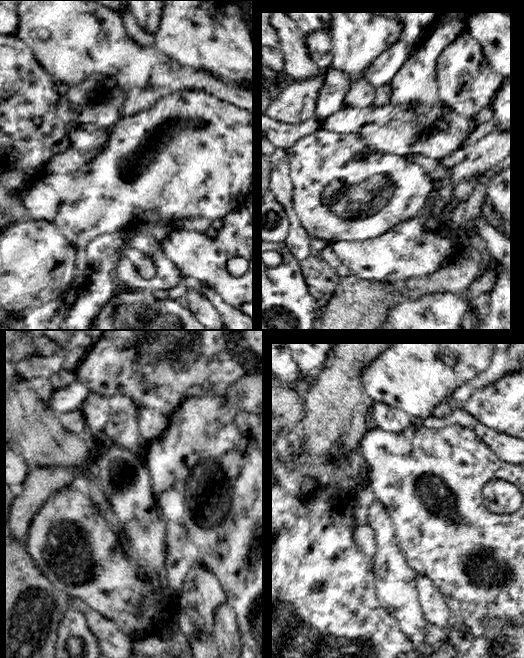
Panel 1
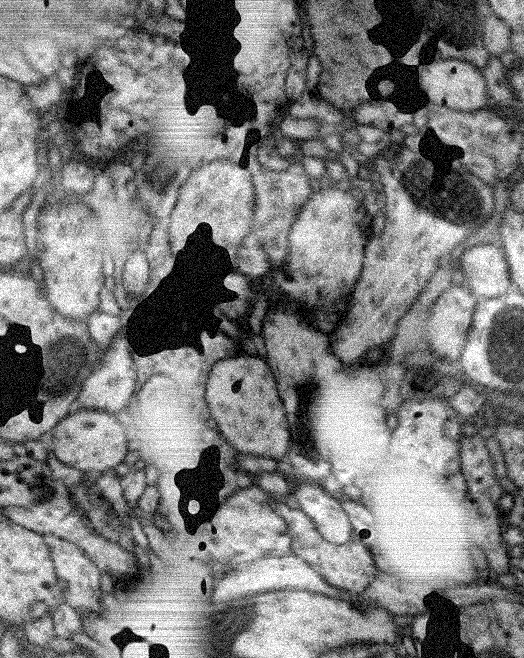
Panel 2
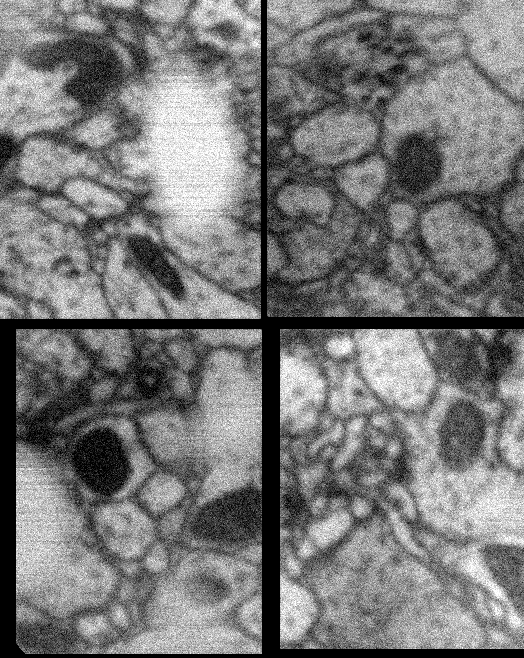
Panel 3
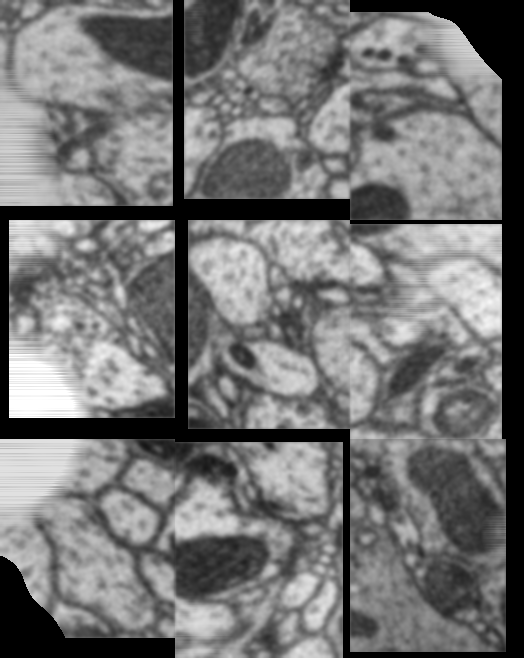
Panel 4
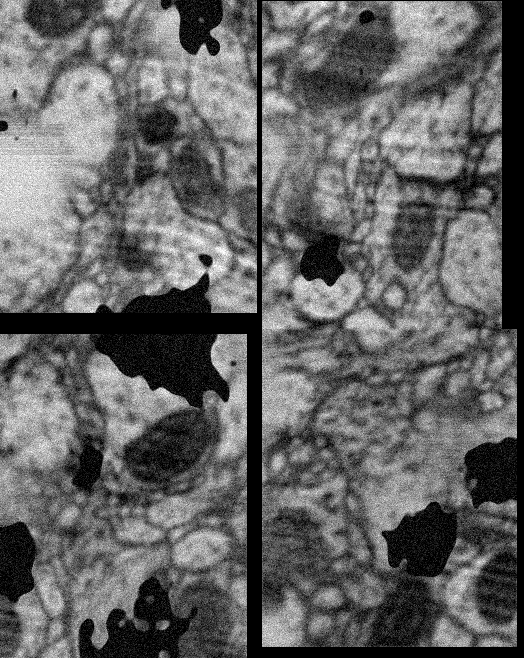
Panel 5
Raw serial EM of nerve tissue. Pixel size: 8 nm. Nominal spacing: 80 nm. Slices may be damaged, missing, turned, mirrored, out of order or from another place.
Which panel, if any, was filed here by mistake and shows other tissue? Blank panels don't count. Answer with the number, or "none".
1

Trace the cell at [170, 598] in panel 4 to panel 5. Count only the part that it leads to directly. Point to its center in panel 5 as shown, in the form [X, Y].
[240, 404]

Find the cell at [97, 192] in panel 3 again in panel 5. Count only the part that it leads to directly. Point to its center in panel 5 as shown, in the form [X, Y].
[497, 155]

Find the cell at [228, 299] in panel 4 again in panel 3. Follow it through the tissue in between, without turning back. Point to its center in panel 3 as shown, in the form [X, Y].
[217, 247]

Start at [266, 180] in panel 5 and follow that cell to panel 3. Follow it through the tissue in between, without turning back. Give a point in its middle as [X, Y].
[221, 23]

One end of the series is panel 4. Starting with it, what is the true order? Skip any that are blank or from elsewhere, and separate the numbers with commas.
4, 5, 2, 3

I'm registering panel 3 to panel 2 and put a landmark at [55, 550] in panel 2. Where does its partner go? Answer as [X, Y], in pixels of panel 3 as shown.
[276, 31]

